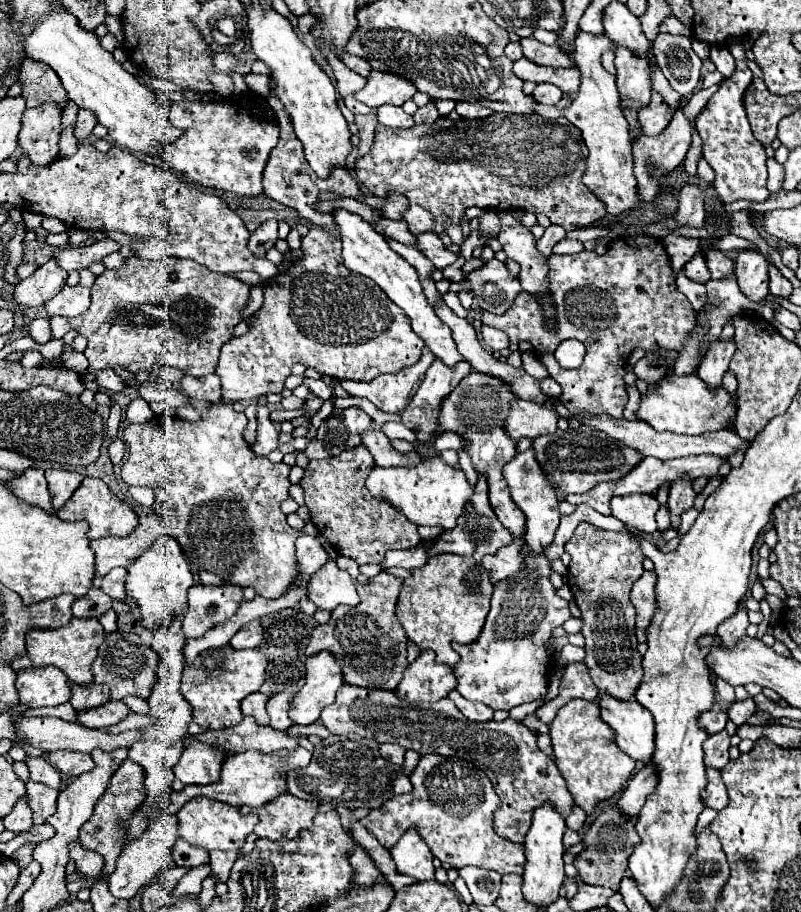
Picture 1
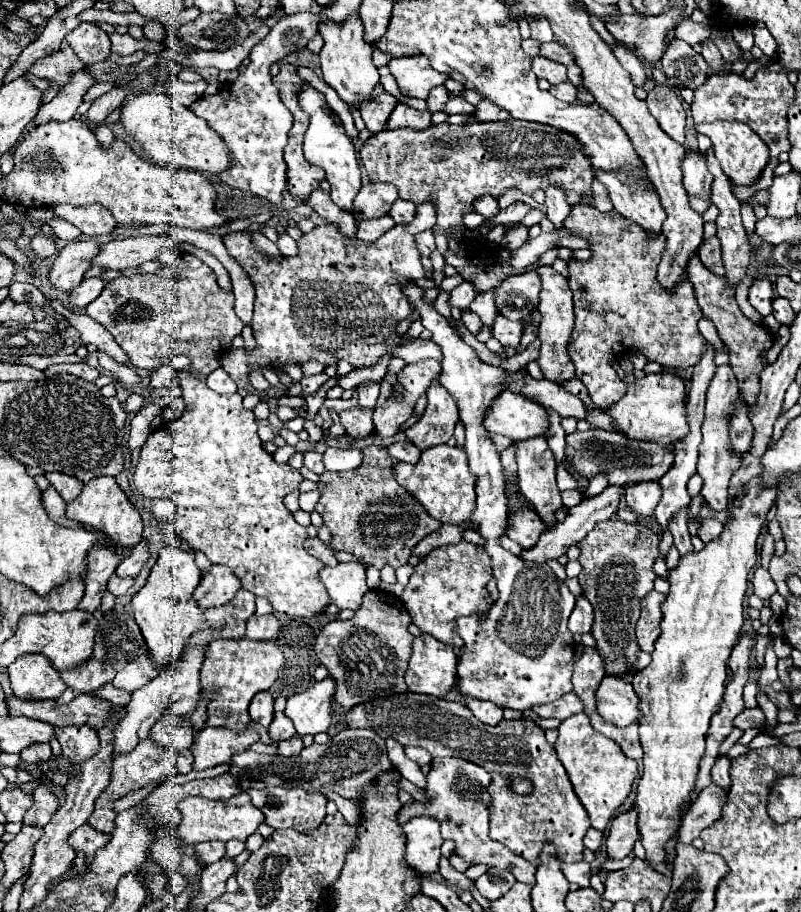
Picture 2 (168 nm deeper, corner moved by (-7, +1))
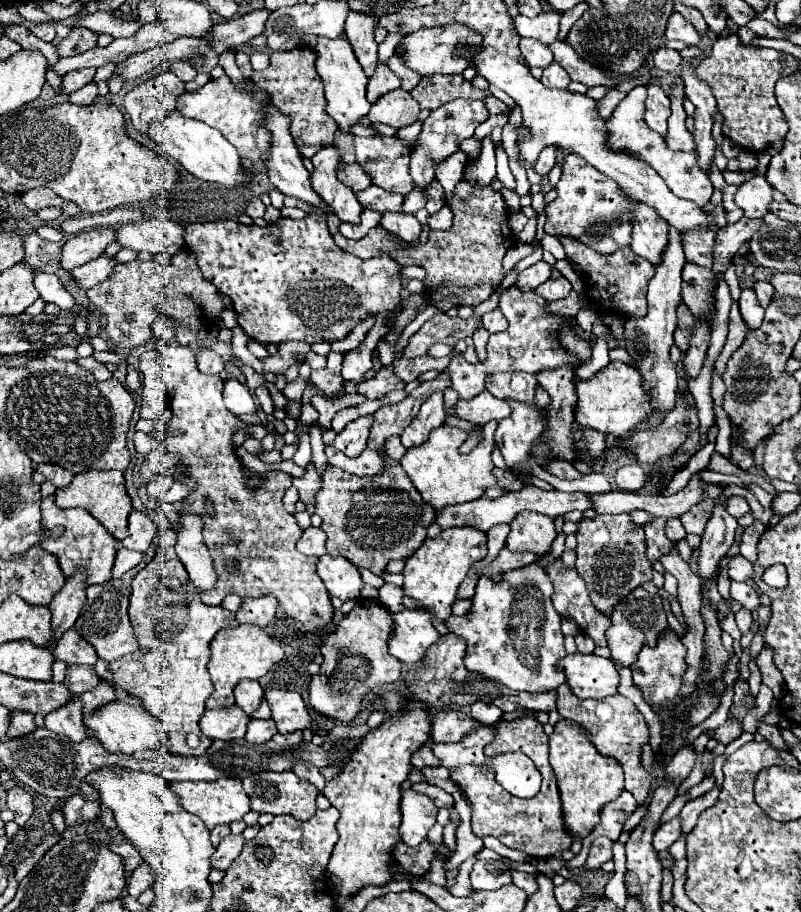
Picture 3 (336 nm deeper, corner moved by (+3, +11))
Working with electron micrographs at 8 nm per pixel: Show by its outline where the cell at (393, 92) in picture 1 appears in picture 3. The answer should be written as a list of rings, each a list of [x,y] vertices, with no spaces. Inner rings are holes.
[[[443,26],[443,28],[423,28],[413,34],[407,34],[401,38],[397,44],[397,54],[405,62],[407,68],[415,70],[421,76],[431,76],[431,74],[461,74],[469,62],[467,58],[453,58],[453,48],[457,42],[469,42],[469,44],[479,44],[479,34],[475,34],[467,26]]]

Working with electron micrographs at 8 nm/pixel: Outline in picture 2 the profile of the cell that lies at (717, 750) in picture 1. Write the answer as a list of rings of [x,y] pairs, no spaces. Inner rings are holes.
[[[719,756],[713,770],[711,770],[711,776],[713,776],[713,784],[717,784],[721,790],[729,792],[731,788],[731,778],[729,778],[729,760],[727,756]]]

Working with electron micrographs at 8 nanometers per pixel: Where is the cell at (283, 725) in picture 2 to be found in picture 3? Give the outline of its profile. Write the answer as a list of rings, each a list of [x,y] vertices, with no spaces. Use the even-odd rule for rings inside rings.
[[[251,718],[251,720],[249,720],[249,726],[247,726],[245,740],[255,742],[255,744],[263,744],[263,742],[267,742],[275,732],[277,732],[277,730],[275,730],[275,724],[271,722],[271,718],[265,718],[265,720]]]

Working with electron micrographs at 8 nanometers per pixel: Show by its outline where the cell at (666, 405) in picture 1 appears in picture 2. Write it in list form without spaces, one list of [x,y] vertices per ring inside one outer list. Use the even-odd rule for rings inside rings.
[[[673,372],[645,374],[641,380],[635,380],[627,386],[625,396],[611,404],[605,414],[611,416],[613,430],[625,434],[629,440],[647,440],[665,446],[683,440],[689,432],[685,418],[683,380],[679,376],[673,376]]]

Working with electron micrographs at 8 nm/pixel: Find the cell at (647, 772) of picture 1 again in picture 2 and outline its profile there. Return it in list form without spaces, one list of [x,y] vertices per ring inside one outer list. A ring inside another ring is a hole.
[[[635,806],[627,814],[621,814],[619,818],[615,818],[611,822],[609,836],[605,842],[607,858],[621,860],[621,858],[629,856],[637,838],[639,838],[639,832],[637,832],[637,806]]]

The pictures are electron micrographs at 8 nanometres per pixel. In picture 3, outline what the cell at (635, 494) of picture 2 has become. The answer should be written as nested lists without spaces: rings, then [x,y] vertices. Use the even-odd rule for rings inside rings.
[[[639,464],[623,466],[615,474],[615,484],[623,492],[639,492],[645,486],[645,480],[647,480],[645,468]]]

